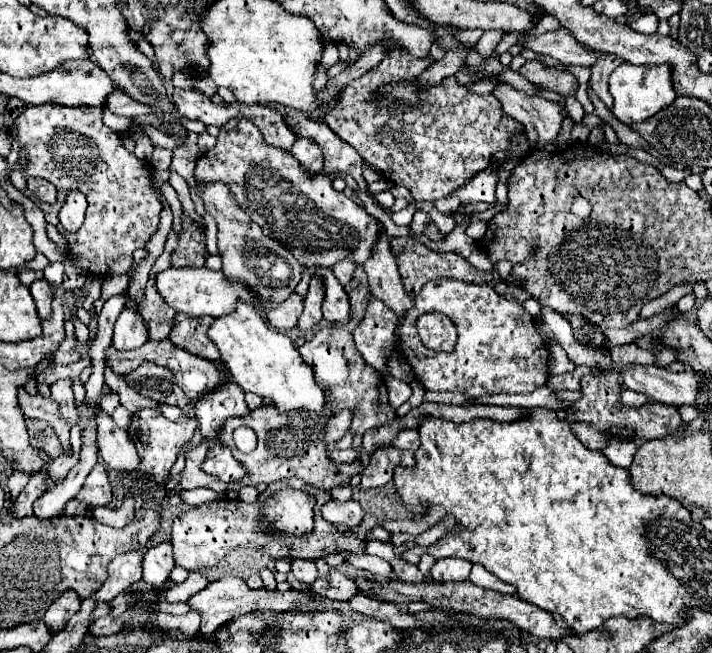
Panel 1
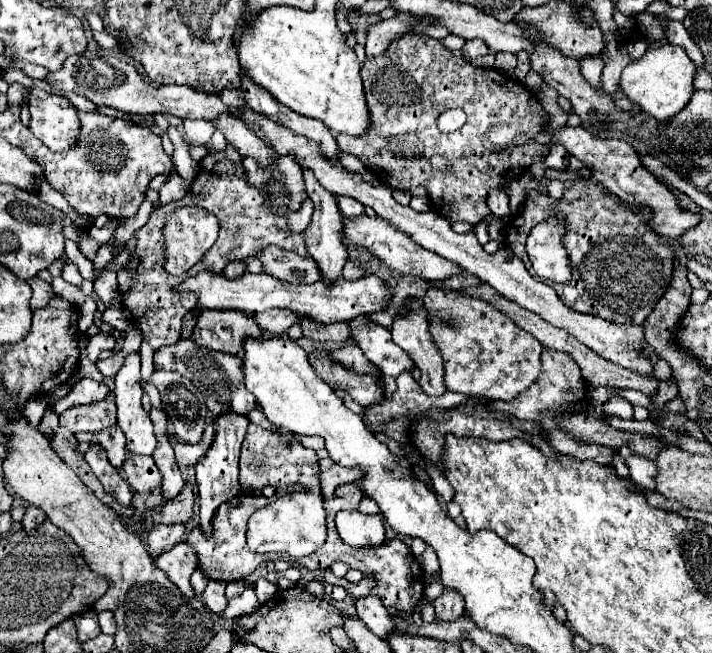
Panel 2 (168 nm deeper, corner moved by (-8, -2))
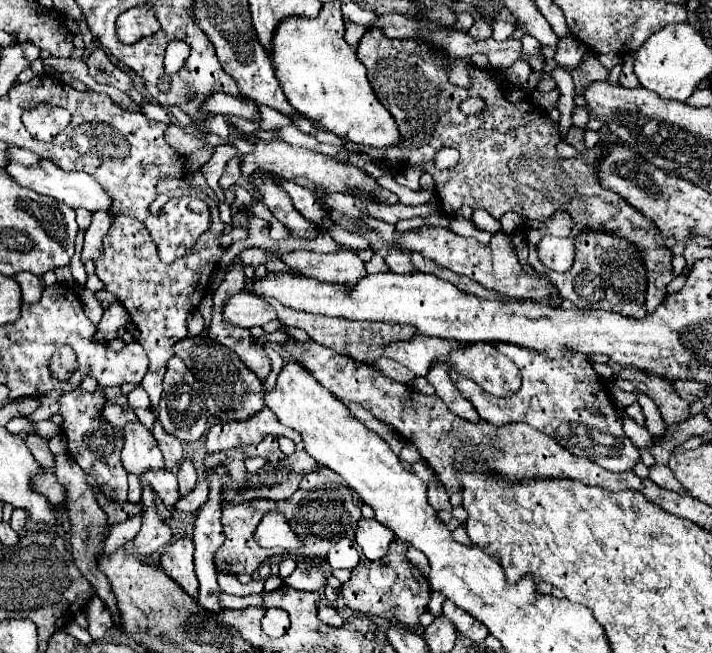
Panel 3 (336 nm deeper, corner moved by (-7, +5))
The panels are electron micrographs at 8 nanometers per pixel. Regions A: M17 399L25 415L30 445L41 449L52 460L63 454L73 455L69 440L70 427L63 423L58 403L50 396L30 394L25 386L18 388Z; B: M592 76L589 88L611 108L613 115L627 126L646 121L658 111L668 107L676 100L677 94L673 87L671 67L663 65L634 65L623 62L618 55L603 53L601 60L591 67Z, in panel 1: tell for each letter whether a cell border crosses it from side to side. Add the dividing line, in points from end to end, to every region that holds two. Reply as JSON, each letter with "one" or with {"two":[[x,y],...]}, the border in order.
{"A":{"two":[[25,418],[36,417],[43,419],[53,429],[60,443],[69,449]]},"B":{"two":[[623,62],[608,78],[608,92],[612,98],[611,108]]}}

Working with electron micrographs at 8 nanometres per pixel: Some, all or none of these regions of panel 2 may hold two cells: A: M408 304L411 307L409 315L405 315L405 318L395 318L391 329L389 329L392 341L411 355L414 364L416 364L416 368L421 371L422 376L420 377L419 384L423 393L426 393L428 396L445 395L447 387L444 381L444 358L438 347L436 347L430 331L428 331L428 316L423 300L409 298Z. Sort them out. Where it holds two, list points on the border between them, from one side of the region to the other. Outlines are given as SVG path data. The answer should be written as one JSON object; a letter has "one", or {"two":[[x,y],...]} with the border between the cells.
{"A":"one"}

